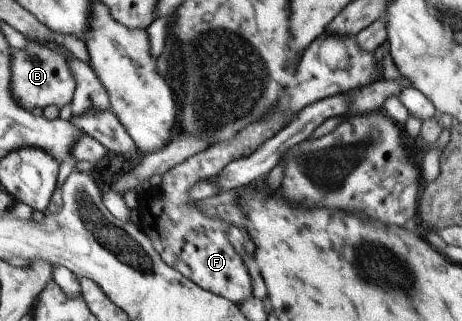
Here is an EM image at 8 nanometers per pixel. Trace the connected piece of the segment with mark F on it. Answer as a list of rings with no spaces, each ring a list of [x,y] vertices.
[[[322,32],[314,42],[308,46],[304,58],[298,64],[298,70],[294,74],[294,82],[286,86],[284,94],[278,98],[278,102],[254,124],[240,130],[234,138],[226,142],[218,142],[204,149],[194,156],[190,156],[184,162],[162,174],[162,182],[157,187],[148,186],[141,190],[142,201],[138,202],[140,211],[140,230],[150,238],[154,250],[160,254],[160,258],[185,276],[194,284],[210,291],[218,296],[235,302],[237,305],[253,296],[252,278],[246,262],[242,260],[240,252],[232,246],[228,240],[229,224],[220,218],[210,218],[194,206],[190,198],[190,190],[200,180],[213,180],[222,172],[225,166],[232,161],[247,157],[258,146],[262,146],[266,140],[270,140],[286,122],[290,122],[304,106],[314,104],[318,100],[324,100],[328,96],[346,94],[350,90],[356,90],[364,84],[370,84],[374,80],[383,78],[384,65],[376,60],[374,54],[362,52],[356,44],[356,35],[348,36],[346,42],[346,58],[340,60],[342,66],[332,70],[326,62],[318,58],[318,49],[327,34]]]

